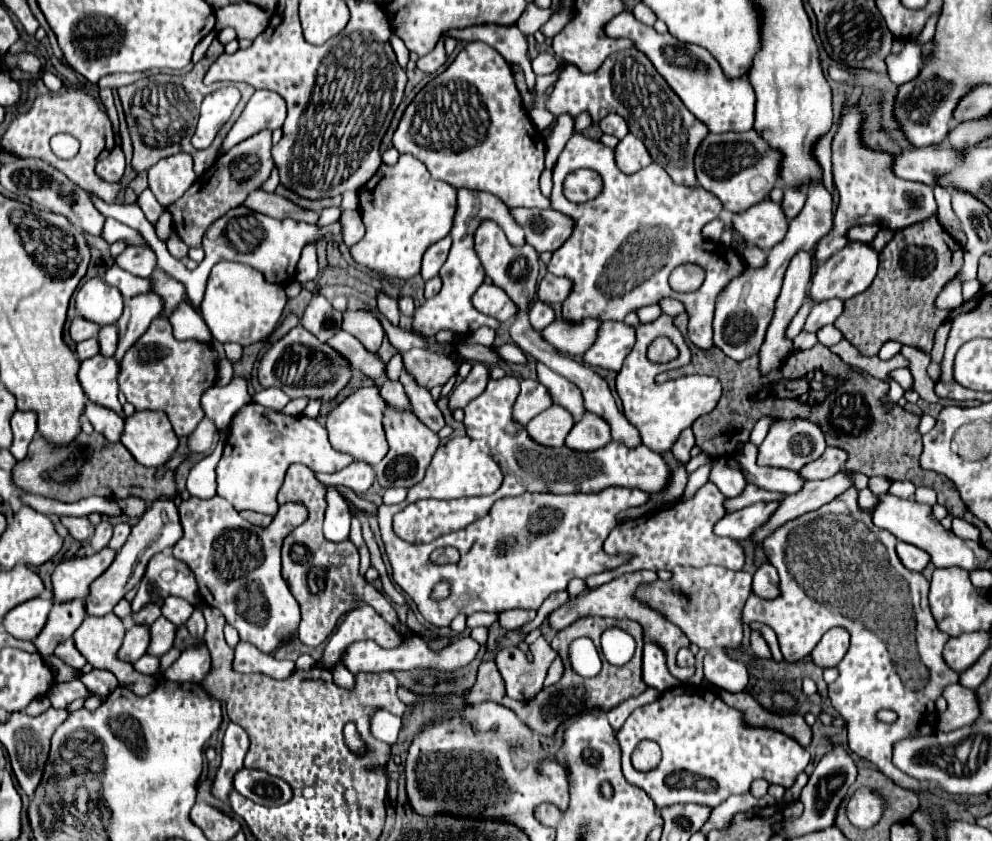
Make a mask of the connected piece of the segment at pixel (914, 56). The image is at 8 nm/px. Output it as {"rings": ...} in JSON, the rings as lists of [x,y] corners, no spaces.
{"rings":[[[930,17],[924,31],[920,35],[916,35],[916,39],[908,39],[908,43],[904,45],[904,49],[900,53],[896,53],[896,55],[892,53],[886,57],[886,67],[888,67],[888,75],[890,75],[892,83],[900,85],[900,83],[912,81],[920,73],[922,45],[934,37],[936,21],[938,21],[938,17]]]}

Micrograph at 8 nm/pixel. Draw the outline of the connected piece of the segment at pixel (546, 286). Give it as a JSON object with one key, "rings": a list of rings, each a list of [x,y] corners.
{"rings":[[[546,273],[538,285],[538,297],[540,301],[552,305],[552,303],[564,303],[564,299],[570,295],[574,283],[566,277],[558,277],[552,273]]]}

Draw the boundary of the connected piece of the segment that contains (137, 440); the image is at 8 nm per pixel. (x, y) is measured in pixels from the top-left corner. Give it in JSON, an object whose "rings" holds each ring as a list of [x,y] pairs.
{"rings":[[[136,411],[126,417],[122,443],[140,465],[152,469],[170,461],[178,449],[178,437],[162,411]]]}

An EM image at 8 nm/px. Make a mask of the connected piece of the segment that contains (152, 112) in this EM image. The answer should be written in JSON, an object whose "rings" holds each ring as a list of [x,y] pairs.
{"rings":[[[212,41],[206,55],[202,57],[202,61],[198,61],[192,67],[190,73],[178,75],[178,77],[160,73],[160,75],[140,79],[132,85],[118,89],[118,95],[120,95],[120,101],[122,101],[122,107],[124,107],[124,115],[126,115],[126,123],[128,123],[128,129],[130,129],[132,145],[134,145],[134,157],[132,157],[132,169],[134,171],[138,171],[138,173],[146,171],[154,163],[158,163],[160,159],[176,155],[176,153],[192,155],[196,175],[202,175],[216,161],[220,147],[222,147],[220,135],[218,135],[218,141],[214,141],[204,151],[194,149],[190,145],[190,139],[192,139],[194,129],[196,129],[202,97],[206,95],[206,87],[202,85],[202,77],[206,75],[208,67],[212,65],[212,57],[218,57],[222,51],[224,49],[218,47],[216,41]]]}

